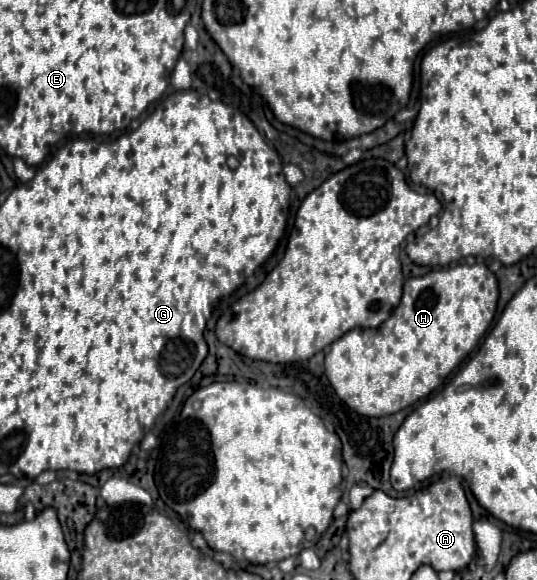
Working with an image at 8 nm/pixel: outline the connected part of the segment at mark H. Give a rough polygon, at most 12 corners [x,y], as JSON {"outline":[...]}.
{"outline":[[485,264],[409,278],[325,374],[361,416],[437,390],[497,308]]}

